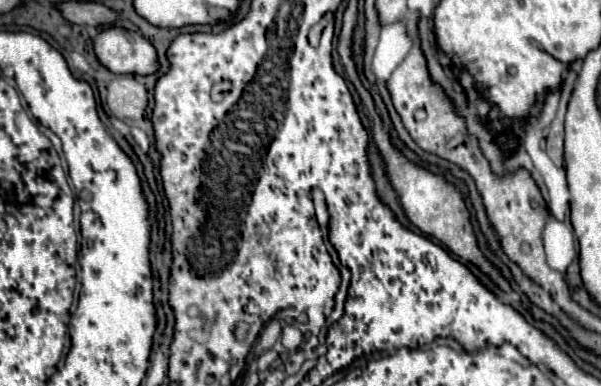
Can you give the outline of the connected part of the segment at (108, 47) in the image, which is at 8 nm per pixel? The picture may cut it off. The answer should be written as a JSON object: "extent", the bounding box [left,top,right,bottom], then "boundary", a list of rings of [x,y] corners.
{"extent":[91,27,159,75],"boundary":[[[107,27],[91,41],[99,63],[111,73],[151,75],[159,67],[155,47],[139,31]]]}

